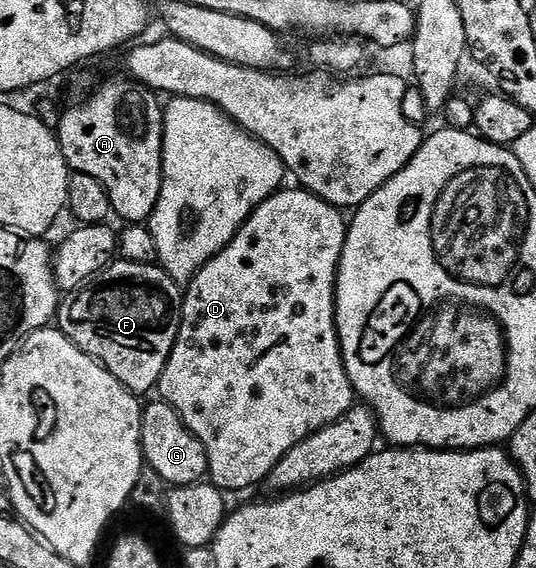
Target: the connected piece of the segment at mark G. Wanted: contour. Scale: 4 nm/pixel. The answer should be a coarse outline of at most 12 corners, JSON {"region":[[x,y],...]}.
{"region":[[162,398],[143,408],[146,467],[171,488],[208,479],[207,451]]}

